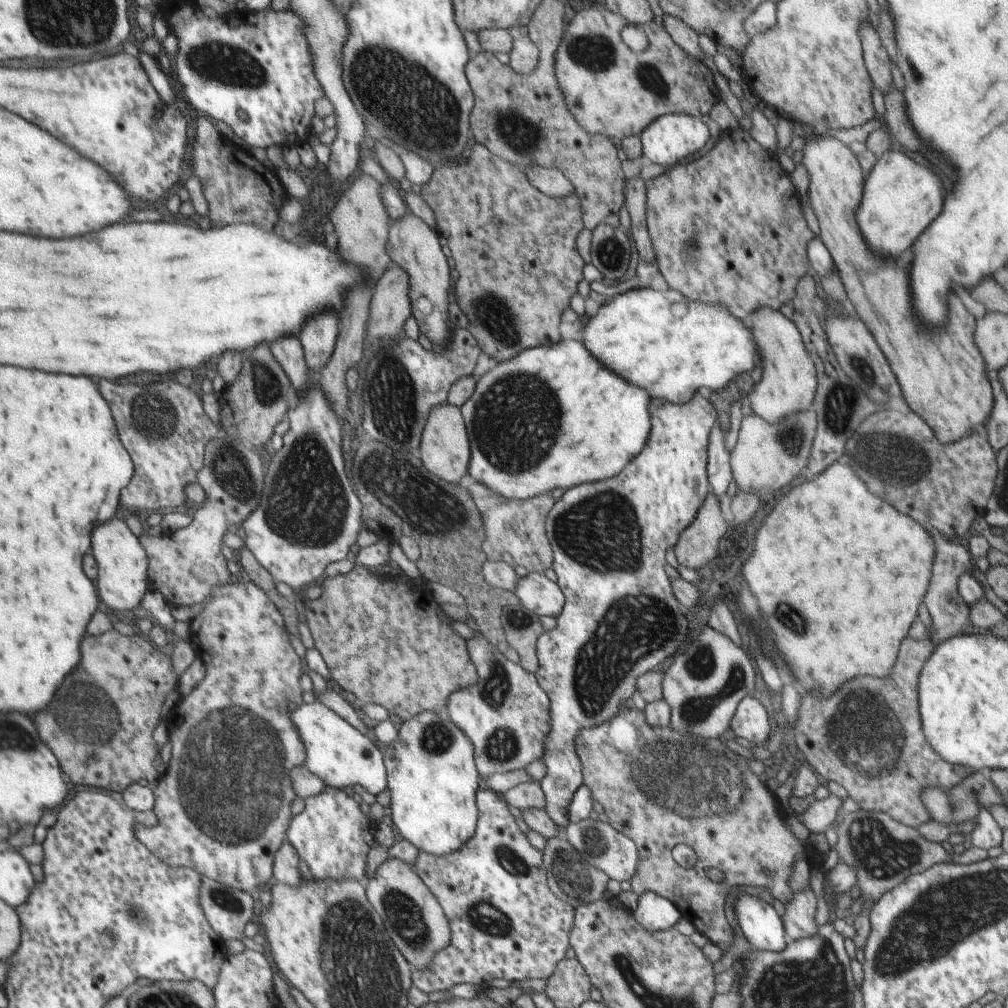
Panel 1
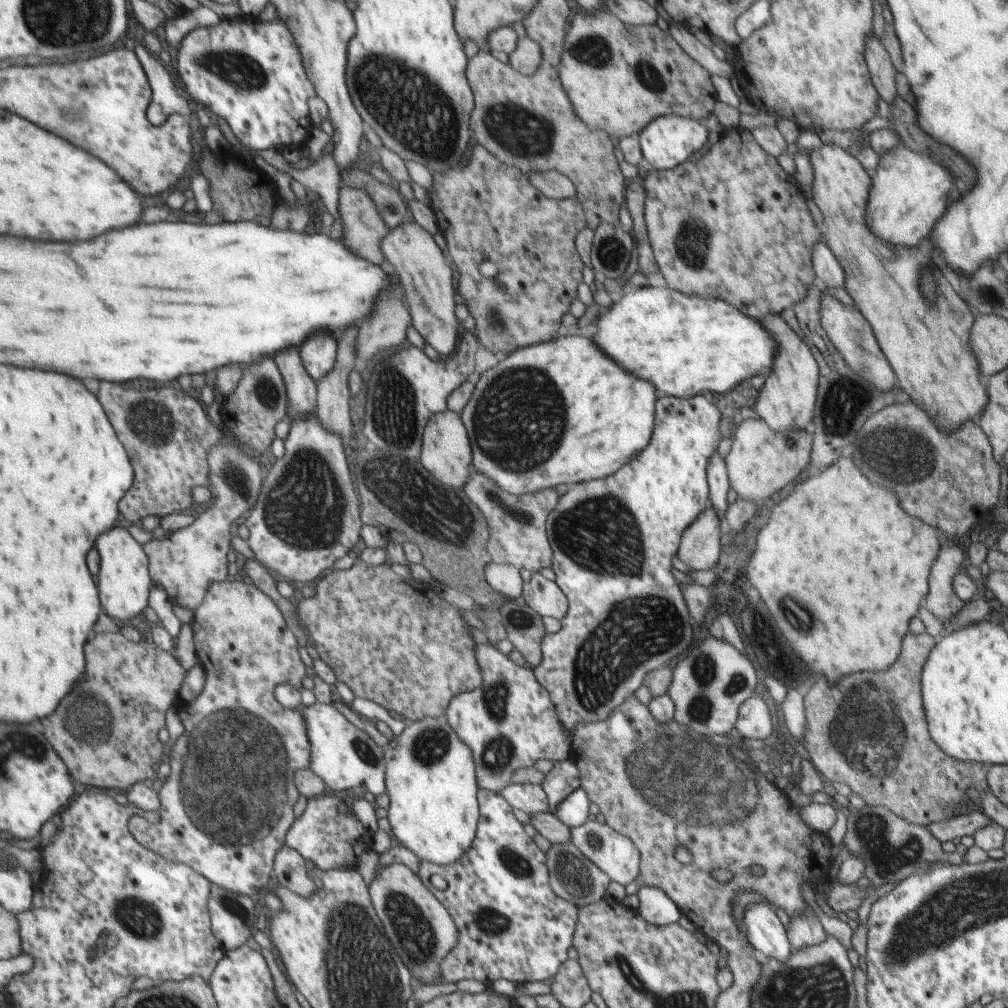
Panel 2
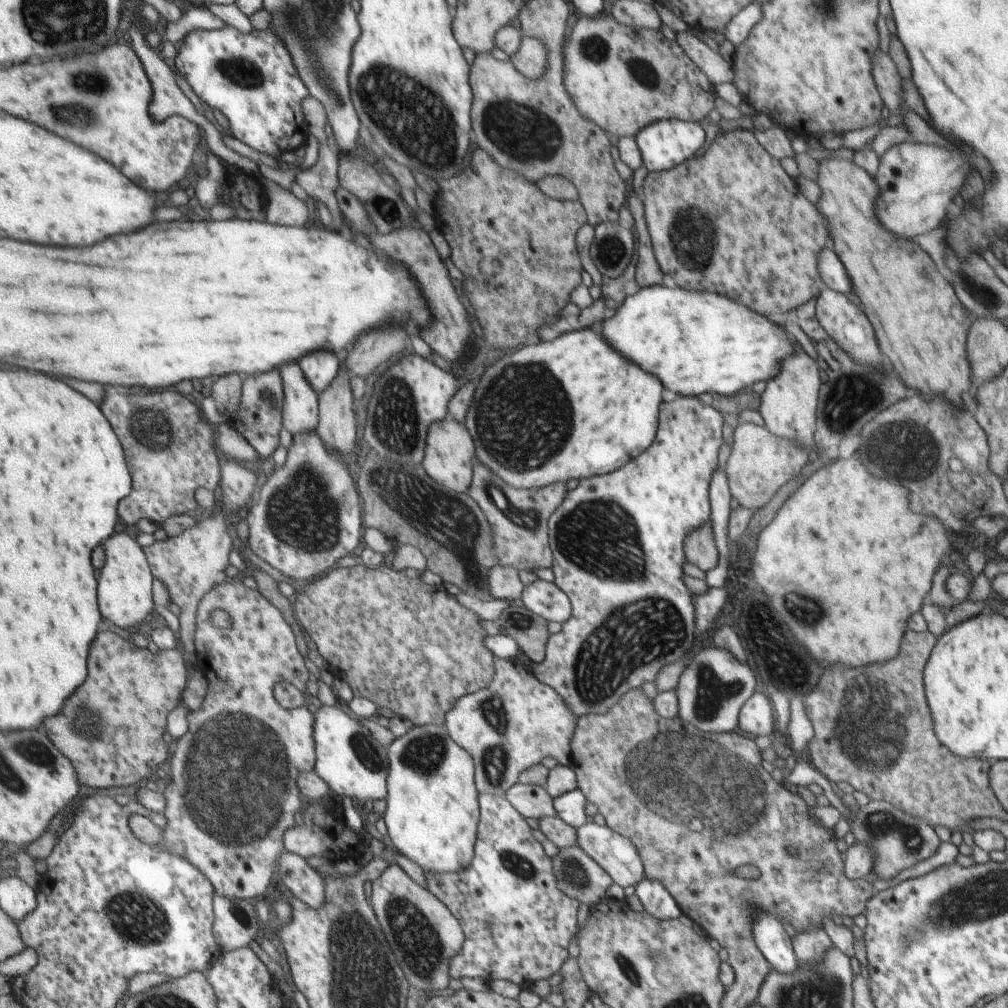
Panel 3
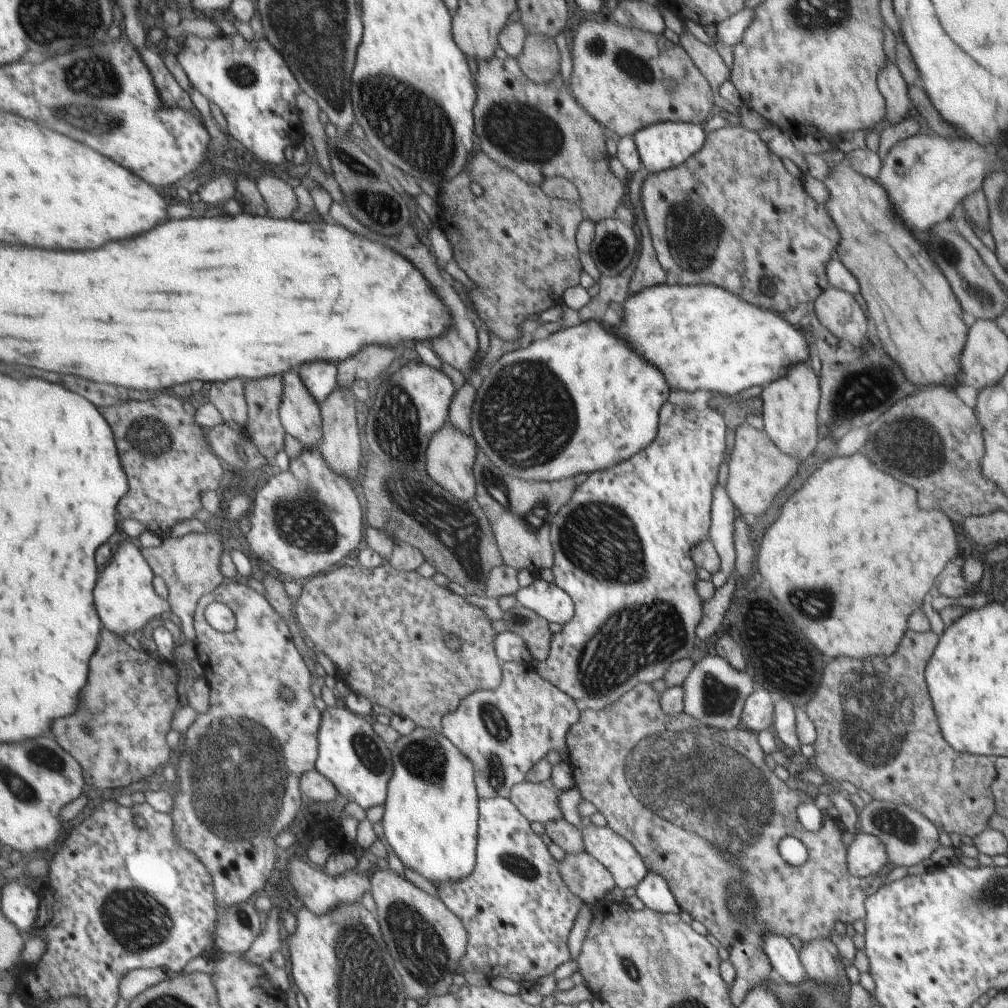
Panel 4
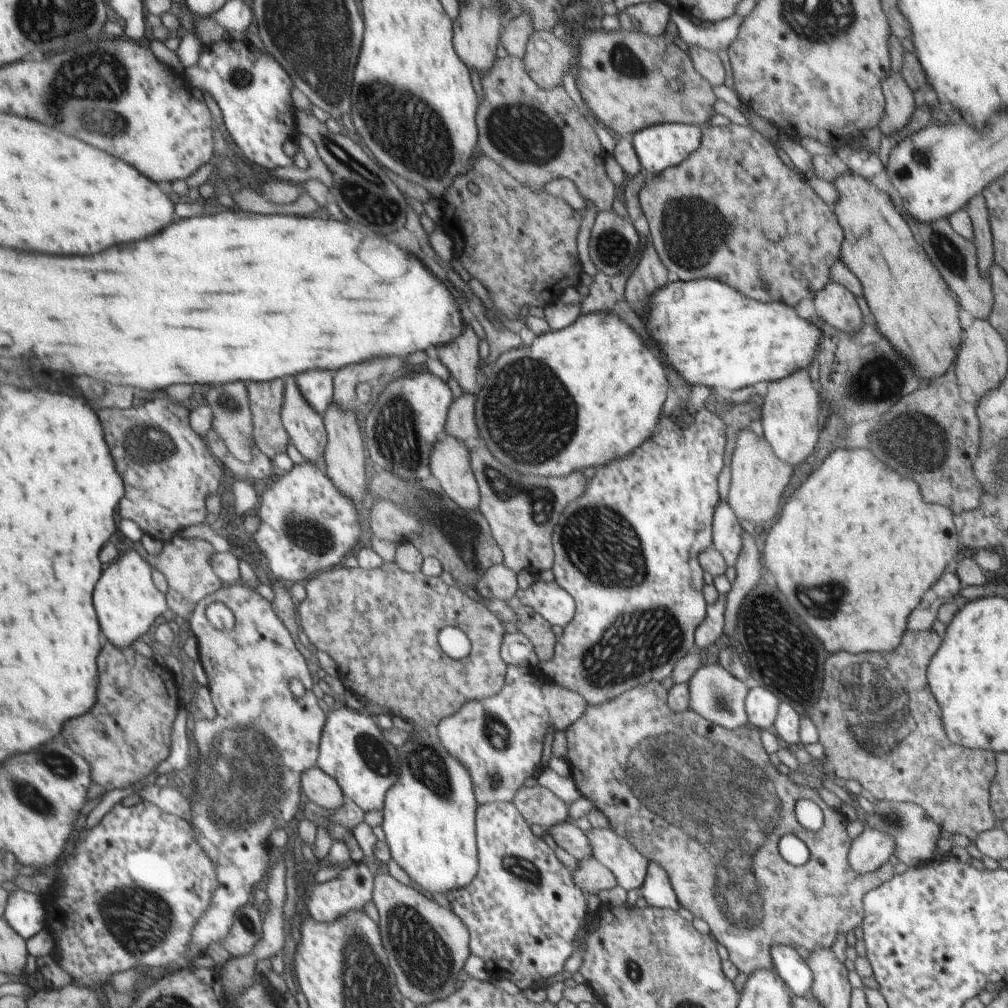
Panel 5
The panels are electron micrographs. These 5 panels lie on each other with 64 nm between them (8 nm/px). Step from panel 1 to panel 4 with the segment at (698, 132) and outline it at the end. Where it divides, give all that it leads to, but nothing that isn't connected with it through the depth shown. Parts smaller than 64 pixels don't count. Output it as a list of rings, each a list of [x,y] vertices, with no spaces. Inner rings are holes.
[[[659,121],[643,127],[632,135],[641,164],[648,173],[658,173],[676,167],[678,164],[689,159],[691,154],[704,146],[705,134],[701,126],[695,123],[686,123],[683,121]]]

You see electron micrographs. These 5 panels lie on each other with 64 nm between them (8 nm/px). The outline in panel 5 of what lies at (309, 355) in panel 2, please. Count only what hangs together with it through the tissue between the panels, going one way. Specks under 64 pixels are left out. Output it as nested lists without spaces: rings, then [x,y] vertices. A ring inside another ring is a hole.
[[[307,370],[296,376],[302,393],[323,416],[335,400],[334,376],[329,370]]]

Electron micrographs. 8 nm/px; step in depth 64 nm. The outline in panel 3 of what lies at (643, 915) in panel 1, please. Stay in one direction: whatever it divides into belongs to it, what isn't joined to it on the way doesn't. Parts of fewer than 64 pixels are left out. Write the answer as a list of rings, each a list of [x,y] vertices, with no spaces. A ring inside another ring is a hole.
[[[639,881],[634,886],[643,911],[660,921],[677,919],[682,914],[674,898],[657,881]]]

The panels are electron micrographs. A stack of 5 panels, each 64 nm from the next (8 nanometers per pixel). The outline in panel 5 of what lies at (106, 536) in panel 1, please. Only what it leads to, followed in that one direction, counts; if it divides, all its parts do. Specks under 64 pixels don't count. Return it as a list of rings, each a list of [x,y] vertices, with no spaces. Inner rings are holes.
[[[129,549],[107,567],[101,584],[97,584],[95,604],[101,616],[101,628],[105,628],[107,638],[118,647],[130,647],[129,644],[149,632],[161,614],[167,614],[165,610],[170,610],[168,598],[155,588],[153,569],[139,552]]]

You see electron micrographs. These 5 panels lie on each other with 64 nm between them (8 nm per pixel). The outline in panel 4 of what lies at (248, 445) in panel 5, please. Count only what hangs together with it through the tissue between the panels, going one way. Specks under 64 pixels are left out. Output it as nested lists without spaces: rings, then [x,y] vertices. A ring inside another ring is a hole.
[[[233,378],[227,382],[215,382],[209,392],[209,401],[219,410],[223,422],[244,435],[249,418],[245,385],[241,378]]]

